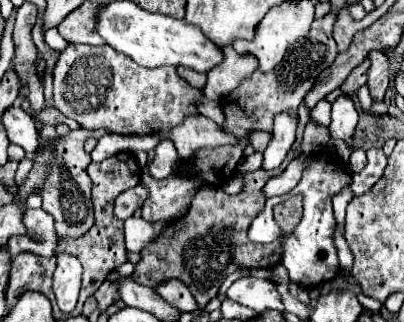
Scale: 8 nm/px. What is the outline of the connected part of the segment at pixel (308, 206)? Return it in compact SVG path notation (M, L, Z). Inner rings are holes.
M317 157L303 171L301 181L293 189L295 193L303 193L303 217L301 217L301 223L297 225L297 231L283 241L281 263L287 267L291 281L305 289L319 287L335 279L339 273L339 257L337 257L337 247L333 241L335 215L333 215L331 199L347 185L351 185L351 175L343 169L339 161L331 157L327 159Z

